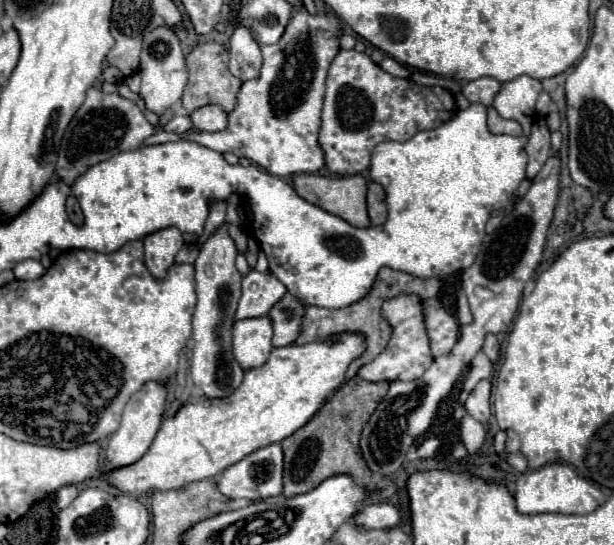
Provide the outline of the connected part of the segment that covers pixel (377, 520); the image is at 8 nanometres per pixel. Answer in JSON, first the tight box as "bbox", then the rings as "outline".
{"bbox":[354,503,400,529],"outline":[[[374,503],[374,505],[362,507],[354,519],[364,529],[396,527],[400,521],[400,511],[398,511],[398,507],[394,507],[390,503]]]}

